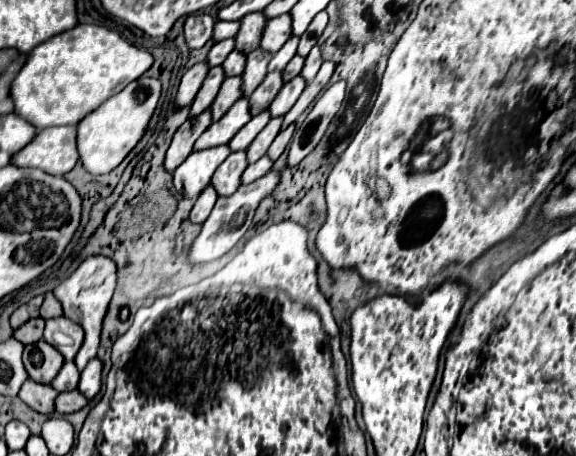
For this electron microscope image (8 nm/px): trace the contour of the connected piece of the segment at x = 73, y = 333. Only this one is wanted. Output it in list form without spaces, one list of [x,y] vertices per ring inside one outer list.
[[[59,317],[59,319],[47,319],[45,325],[45,341],[49,345],[53,345],[67,361],[73,361],[77,355],[77,349],[81,349],[83,345],[83,329],[81,325],[73,323],[67,317]]]

